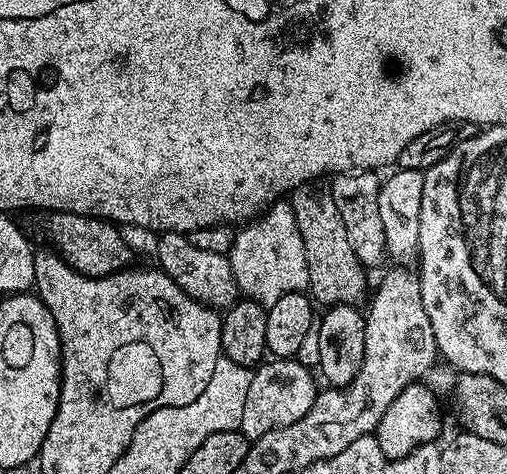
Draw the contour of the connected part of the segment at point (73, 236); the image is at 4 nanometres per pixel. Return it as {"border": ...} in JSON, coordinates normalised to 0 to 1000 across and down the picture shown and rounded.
{"border":[[[97,447],[87,466],[87,492],[105,527],[142,568],[152,568],[172,584],[207,584],[217,576],[235,576],[262,557],[260,525],[237,494],[223,468],[195,458],[176,458],[164,449]]]}

